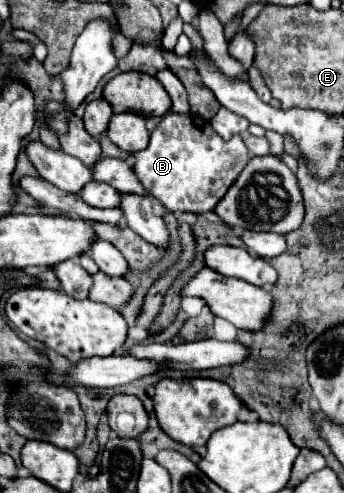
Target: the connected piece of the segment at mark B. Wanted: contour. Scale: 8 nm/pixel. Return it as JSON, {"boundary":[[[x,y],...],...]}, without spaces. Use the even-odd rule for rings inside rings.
{"boundary":[[[168,112],[152,130],[148,148],[134,152],[132,170],[146,192],[160,200],[166,210],[204,214],[216,208],[248,160],[250,152],[240,136],[224,140],[202,118]]]}

